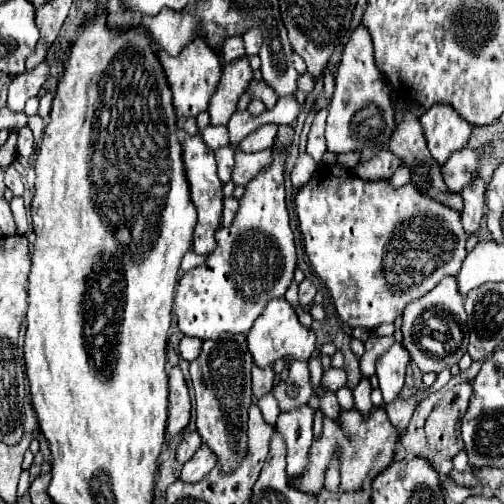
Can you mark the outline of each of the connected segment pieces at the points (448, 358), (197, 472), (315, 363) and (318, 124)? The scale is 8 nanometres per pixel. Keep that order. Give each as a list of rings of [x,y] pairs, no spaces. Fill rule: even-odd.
[[[453,276],[440,280],[426,296],[414,300],[414,304],[408,304],[402,315],[402,344],[410,352],[412,360],[422,372],[442,372],[444,368],[450,368],[466,354],[466,336],[452,338],[448,326],[438,320],[438,312],[450,312],[452,320],[464,328],[468,315],[464,310],[464,298],[458,292],[456,278]]]
[[[202,442],[202,446],[198,448],[198,454],[194,454],[194,458],[184,464],[180,478],[186,482],[196,482],[202,476],[206,476],[210,472],[210,468],[214,468],[214,464],[216,464],[214,452],[210,452],[210,446],[206,446]]]
[[[312,356],[310,358],[310,374],[312,374],[312,386],[314,386],[314,390],[316,390],[316,386],[318,386],[318,382],[320,382],[320,378],[322,378],[322,364],[320,364],[320,358],[318,356]]]
[[[320,110],[312,122],[312,128],[310,128],[310,134],[308,134],[308,146],[306,146],[306,152],[316,160],[320,162],[324,152],[326,152],[326,138],[324,138],[324,124],[326,124],[326,116],[328,116],[328,110]]]

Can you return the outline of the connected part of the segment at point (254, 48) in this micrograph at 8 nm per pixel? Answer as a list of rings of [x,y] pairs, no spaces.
[[[250,28],[250,30],[246,30],[244,32],[244,46],[246,46],[246,54],[248,56],[254,56],[254,54],[258,54],[258,50],[260,50],[260,44],[262,44],[262,34],[260,34],[260,30],[258,28]]]

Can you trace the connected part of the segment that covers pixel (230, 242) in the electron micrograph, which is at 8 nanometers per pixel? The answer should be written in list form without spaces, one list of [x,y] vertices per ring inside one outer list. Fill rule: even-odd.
[[[274,144],[270,166],[246,184],[232,224],[218,228],[214,252],[206,256],[202,266],[180,278],[176,286],[176,316],[182,334],[200,340],[218,338],[222,332],[246,334],[270,300],[284,298],[296,270],[296,248],[286,210],[284,165],[282,148]]]

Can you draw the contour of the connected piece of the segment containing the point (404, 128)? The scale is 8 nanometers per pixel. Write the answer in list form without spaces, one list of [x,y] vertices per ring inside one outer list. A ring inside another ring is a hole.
[[[410,112],[404,114],[402,122],[400,122],[398,128],[394,130],[394,136],[390,136],[390,150],[392,150],[396,156],[402,156],[402,158],[404,158],[404,162],[406,162],[406,164],[410,166],[410,170],[412,170],[412,182],[416,182],[422,192],[426,192],[430,198],[440,200],[442,204],[446,204],[446,206],[450,206],[450,208],[454,208],[454,210],[462,210],[464,200],[462,200],[460,194],[452,194],[452,192],[446,188],[446,184],[444,184],[444,180],[442,180],[442,174],[440,174],[440,166],[436,164],[436,160],[430,156],[430,152],[428,152],[428,148],[426,148],[426,138],[424,138],[424,132],[422,132],[422,124],[420,124],[420,120],[418,120],[414,114],[410,114]]]

